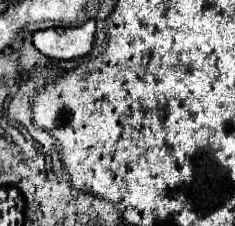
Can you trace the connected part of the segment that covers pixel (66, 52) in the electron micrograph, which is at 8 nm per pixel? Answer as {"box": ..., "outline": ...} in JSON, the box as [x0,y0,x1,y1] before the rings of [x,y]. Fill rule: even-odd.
{"box":[34,19,96,61],"outline":[[[90,19],[74,29],[46,29],[34,33],[34,47],[50,59],[70,61],[88,55],[94,47],[96,23]]]}

